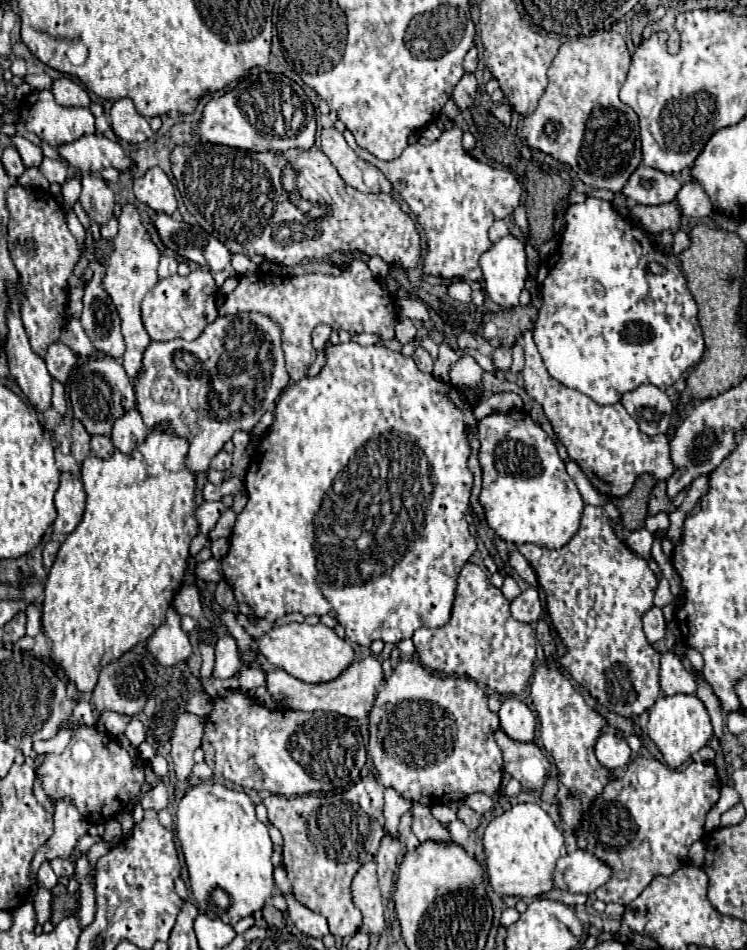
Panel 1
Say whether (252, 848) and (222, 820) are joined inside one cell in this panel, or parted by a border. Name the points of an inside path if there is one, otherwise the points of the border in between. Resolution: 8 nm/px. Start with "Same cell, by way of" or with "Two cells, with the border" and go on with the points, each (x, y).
Same cell, by way of (226, 839)

